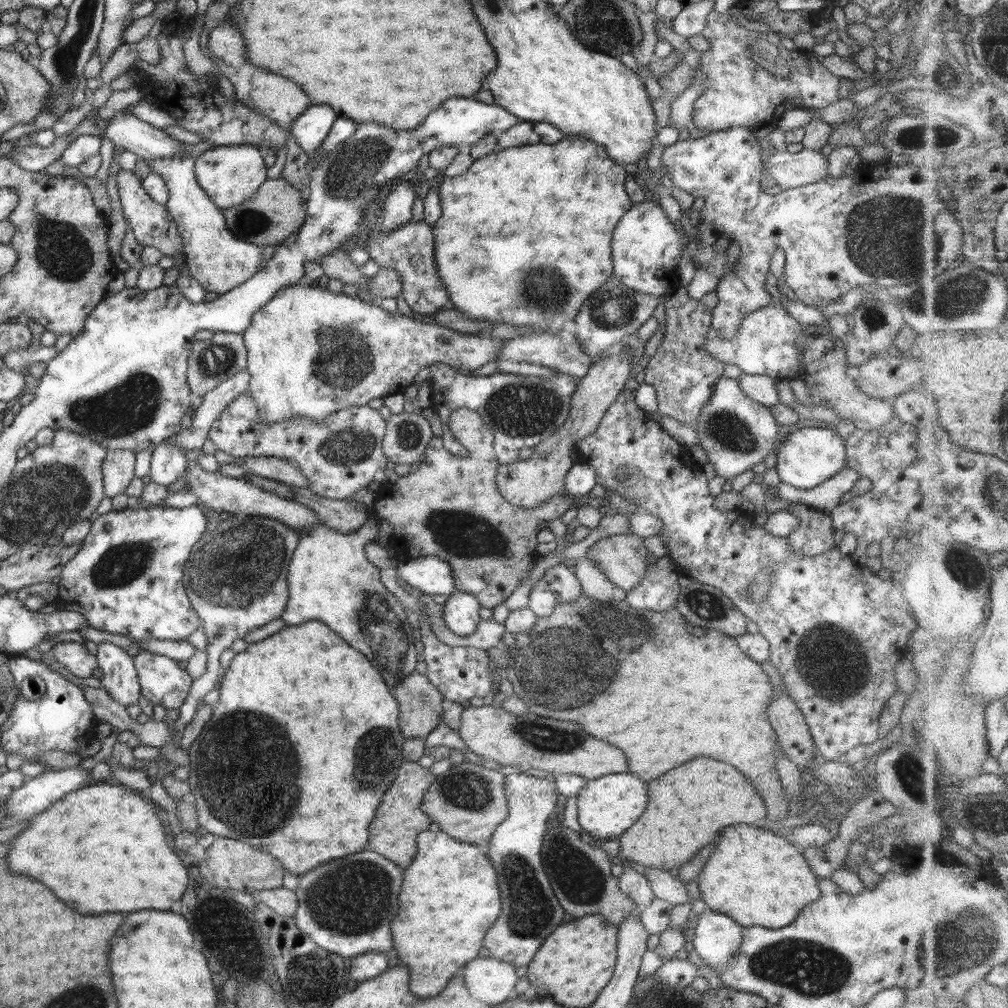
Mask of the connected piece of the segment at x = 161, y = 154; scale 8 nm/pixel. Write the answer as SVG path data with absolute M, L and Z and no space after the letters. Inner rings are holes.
M119 112L99 125L100 137L109 139L115 147L133 152L143 160L184 156L183 145L162 129L153 128L131 112Z

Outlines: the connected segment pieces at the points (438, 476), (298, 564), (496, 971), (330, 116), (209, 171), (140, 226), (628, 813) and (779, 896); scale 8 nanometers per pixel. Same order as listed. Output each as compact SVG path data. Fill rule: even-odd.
M461 407L451 411L449 429L455 440L467 450L467 457L459 457L449 453L442 446L439 437L433 437L423 452L423 460L417 469L409 474L398 477L397 484L391 483L387 488L382 485L381 498L373 500L375 516L393 526L392 537L397 538L400 559L412 559L419 556L433 555L447 561L452 570L455 590L471 593L477 599L481 608L493 609L501 604L524 580L527 570L536 564L538 554L535 551L539 523L543 520L552 521L559 518L563 512L577 508L575 499L568 496L551 496L543 504L535 508L519 508L510 504L499 495L494 478L498 462L494 455L491 430L475 411Z
M368 518L349 534L339 534L323 524L299 528L299 540L287 566L287 602L280 618L293 626L309 620L323 622L351 648L365 654L393 693L394 684L415 670L417 653L405 609L382 586L377 567L365 558L364 546L375 540L377 528L375 518ZM389 608L397 608L397 618Z
M475 957L463 965L463 970L458 974L463 976L463 984L467 987L469 994L475 1000L481 1000L490 1007L505 1001L513 994L513 986L517 982L517 976L513 971L514 965L491 957Z
M310 104L307 110L301 112L300 116L291 122L291 137L303 151L312 154L316 149L321 148L323 139L336 117L329 106Z
M251 145L213 146L194 158L195 180L217 208L233 208L251 198L266 179L262 155Z
M117 170L115 185L117 185L117 195L119 195L123 216L130 225L135 240L142 247L157 248L162 255L170 257L172 262L184 260L184 253L179 253L184 252L181 237L177 232L175 221L170 218L164 205L154 203L149 198L149 195L143 190L141 182L132 171Z
M612 773L589 780L577 794L577 822L585 837L599 841L619 838L643 813L645 784L629 773Z
M749 824L729 826L721 832L719 842L700 870L696 883L700 899L706 904L706 910L723 912L744 929L759 926L767 929L784 928L797 917L797 912L809 902L819 898L818 879L807 868L801 854L787 840L771 834L767 828L751 828Z

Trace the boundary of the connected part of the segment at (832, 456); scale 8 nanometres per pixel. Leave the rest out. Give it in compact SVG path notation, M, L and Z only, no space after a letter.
M803 427L791 434L780 437L774 450L776 463L774 469L779 474L779 480L793 488L809 489L825 482L833 474L845 467L844 440L833 428Z

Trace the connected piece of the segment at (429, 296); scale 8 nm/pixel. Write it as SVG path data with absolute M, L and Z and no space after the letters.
M412 220L401 224L391 232L377 232L376 228L369 230L367 239L367 254L377 264L378 268L397 271L400 282L400 296L407 307L417 314L434 314L441 309L452 309L449 297L435 270L433 256L432 227L427 222Z

